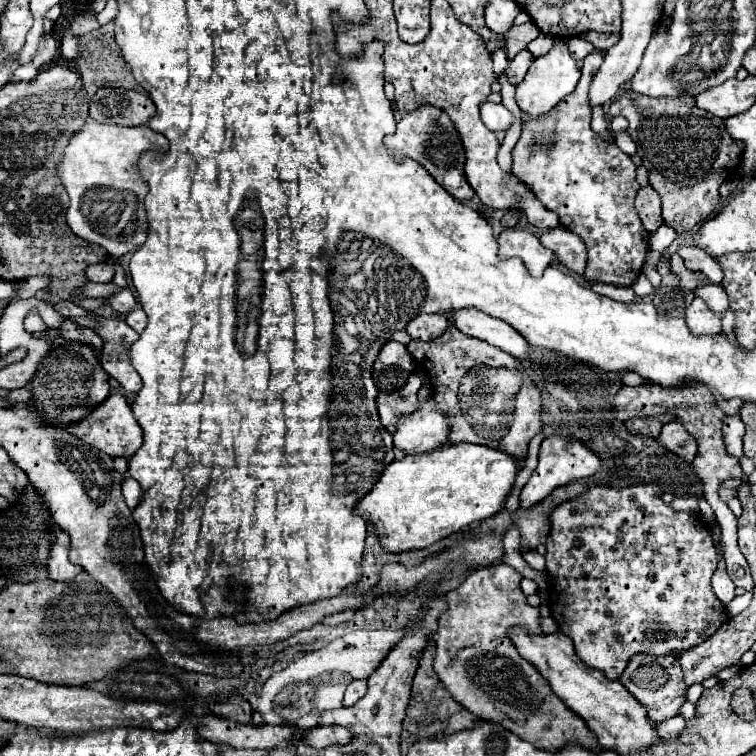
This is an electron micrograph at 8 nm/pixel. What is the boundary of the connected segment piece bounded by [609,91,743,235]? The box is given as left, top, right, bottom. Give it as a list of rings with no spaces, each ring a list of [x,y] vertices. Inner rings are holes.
[[[627,91],[625,95],[617,97],[609,107],[609,115],[623,115],[629,121],[627,133],[637,143],[637,155],[649,169],[649,183],[661,197],[665,225],[673,227],[677,235],[683,235],[691,231],[697,223],[705,221],[717,209],[721,201],[719,187],[725,179],[725,169],[735,169],[743,155],[743,149],[729,137],[723,119],[697,109],[695,99],[689,93],[681,93],[677,97],[645,97],[633,91]],[[633,107],[643,107],[643,111],[639,113]]]

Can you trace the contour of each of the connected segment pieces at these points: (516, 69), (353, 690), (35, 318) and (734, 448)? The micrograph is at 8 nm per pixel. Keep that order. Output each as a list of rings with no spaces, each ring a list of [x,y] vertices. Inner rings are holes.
[[[527,49],[521,51],[521,53],[517,53],[517,55],[513,57],[513,61],[509,63],[507,71],[505,71],[507,81],[509,81],[511,85],[519,85],[519,83],[523,81],[523,77],[525,77],[525,73],[527,73],[527,69],[529,69],[531,63],[533,63],[533,55],[531,55]]]
[[[357,679],[357,681],[351,681],[347,691],[345,691],[345,707],[357,703],[363,695],[367,693],[367,679]]]
[[[29,311],[25,317],[25,331],[35,333],[35,331],[45,331],[45,329],[47,329],[47,325],[43,323],[43,319],[35,311]]]
[[[739,411],[735,415],[725,415],[723,437],[727,453],[731,453],[733,457],[743,457],[743,435],[745,435],[745,425],[739,417]]]

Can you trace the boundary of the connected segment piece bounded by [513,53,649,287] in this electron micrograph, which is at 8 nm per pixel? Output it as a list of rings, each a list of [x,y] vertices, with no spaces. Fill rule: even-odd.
[[[601,53],[585,57],[575,91],[547,115],[523,123],[523,133],[529,135],[529,147],[519,147],[517,141],[513,149],[513,175],[523,181],[547,209],[559,215],[561,227],[585,241],[589,253],[585,279],[589,283],[599,281],[629,287],[639,277],[645,255],[649,253],[649,233],[635,211],[639,183],[635,181],[635,165],[631,157],[615,143],[609,145],[591,129],[591,105],[587,93],[601,61]]]

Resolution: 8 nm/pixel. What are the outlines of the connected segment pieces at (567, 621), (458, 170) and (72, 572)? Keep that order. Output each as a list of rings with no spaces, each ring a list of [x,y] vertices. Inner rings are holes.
[[[633,483],[625,489],[615,489],[615,487],[601,487],[595,485],[591,489],[587,489],[585,493],[581,493],[579,497],[575,497],[573,501],[565,501],[561,505],[557,505],[551,511],[549,517],[551,523],[551,531],[545,539],[545,559],[547,559],[547,575],[551,581],[551,615],[559,627],[561,633],[565,633],[567,637],[573,639],[575,643],[575,651],[581,657],[581,661],[593,669],[603,671],[609,679],[619,679],[619,675],[623,673],[627,661],[637,655],[637,653],[651,653],[651,655],[683,655],[687,649],[693,649],[695,645],[699,645],[701,641],[709,639],[713,633],[719,631],[719,627],[725,623],[727,615],[725,615],[725,605],[715,597],[713,589],[711,589],[711,575],[717,569],[717,551],[713,547],[711,541],[711,531],[709,525],[705,521],[701,521],[695,513],[683,513],[683,511],[675,511],[669,503],[661,501],[661,491],[657,485],[647,485],[647,483]],[[667,625],[667,637],[659,635],[657,629],[663,629]]]
[[[421,107],[415,109],[413,113],[407,113],[399,123],[397,123],[397,133],[391,137],[385,137],[385,147],[389,149],[391,155],[395,157],[407,157],[417,161],[421,167],[425,167],[429,171],[429,175],[443,185],[443,189],[455,197],[457,201],[469,201],[475,197],[475,191],[471,189],[471,185],[465,179],[463,173],[463,163],[465,163],[465,153],[463,153],[463,145],[459,139],[459,133],[455,131],[453,123],[449,121],[447,113],[443,113],[441,109],[433,109],[433,107]]]
[[[57,531],[49,559],[47,559],[47,569],[49,569],[49,577],[51,579],[59,579],[59,581],[69,581],[73,579],[77,573],[81,573],[83,569],[79,565],[73,565],[67,557],[69,549],[69,535],[65,531]]]

